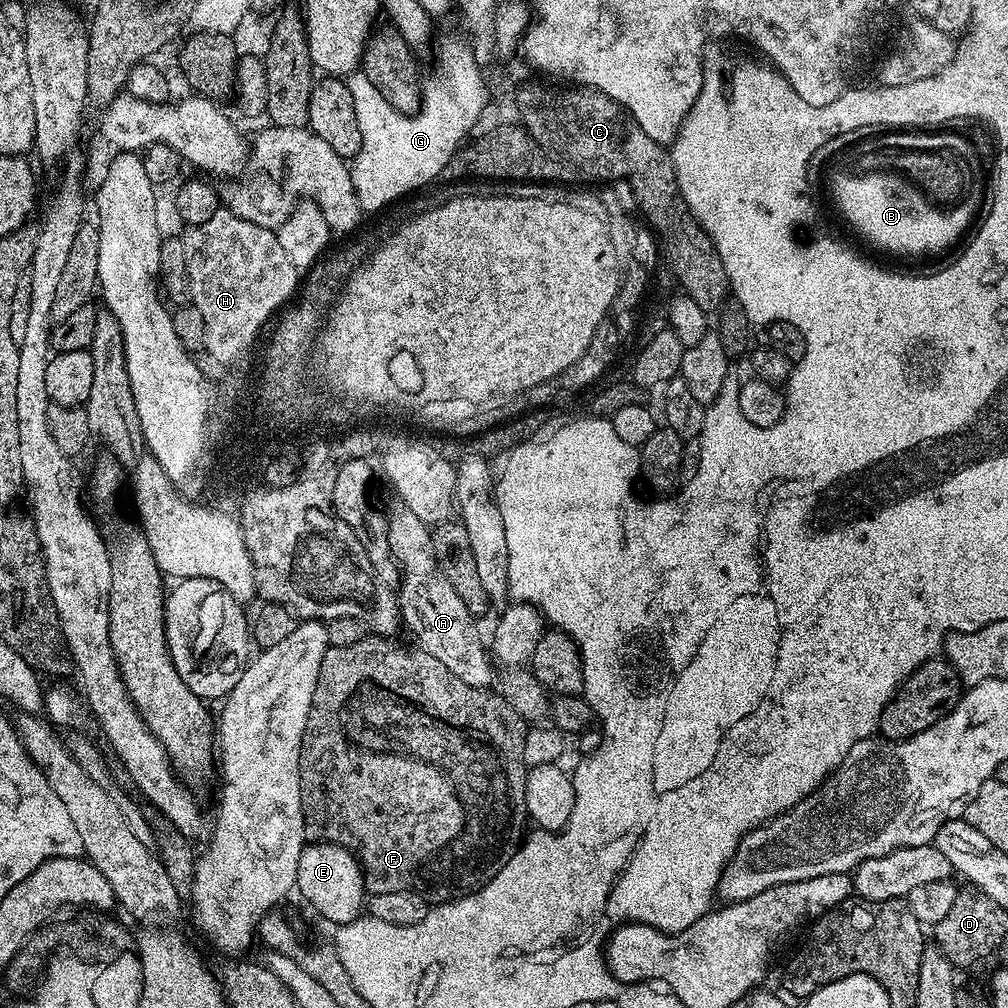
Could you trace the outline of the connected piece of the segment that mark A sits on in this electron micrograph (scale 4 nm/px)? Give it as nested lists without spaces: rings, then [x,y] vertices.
[[[393,499],[388,508],[388,531],[386,537],[389,550],[398,561],[400,578],[398,583],[398,603],[400,619],[405,629],[416,635],[415,643],[428,652],[450,674],[463,677],[470,684],[494,684],[493,663],[490,661],[486,644],[480,641],[480,632],[476,629],[477,617],[466,610],[466,602],[458,598],[454,586],[442,574],[438,562],[432,553],[432,534],[429,525],[423,524],[401,500]]]

